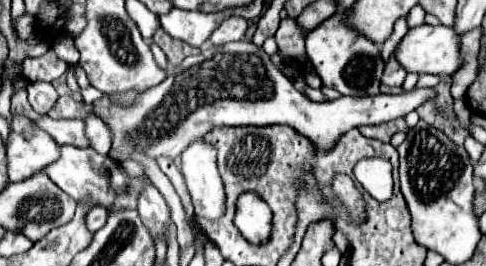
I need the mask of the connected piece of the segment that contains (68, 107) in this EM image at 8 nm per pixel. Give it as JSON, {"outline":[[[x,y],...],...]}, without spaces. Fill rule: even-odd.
{"outline":[[[61,96],[55,104],[55,108],[49,112],[51,118],[79,118],[85,120],[87,116],[95,114],[93,104],[85,104],[85,102],[77,102],[71,96]]]}

